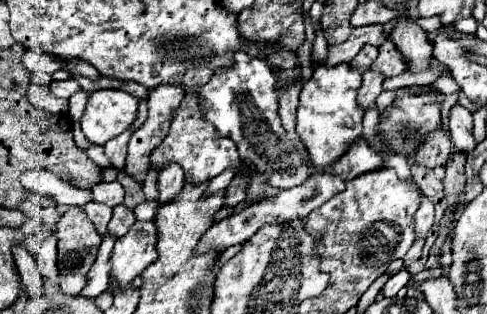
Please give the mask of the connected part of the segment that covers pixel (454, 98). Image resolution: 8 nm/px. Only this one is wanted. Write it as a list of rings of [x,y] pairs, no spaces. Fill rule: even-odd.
[[[459,92],[452,93],[446,96],[446,99],[442,104],[441,115],[442,115],[442,120],[444,122],[444,129],[446,129],[446,131],[449,130],[448,127],[449,110],[452,106],[454,106],[458,102],[458,98],[459,98]]]

